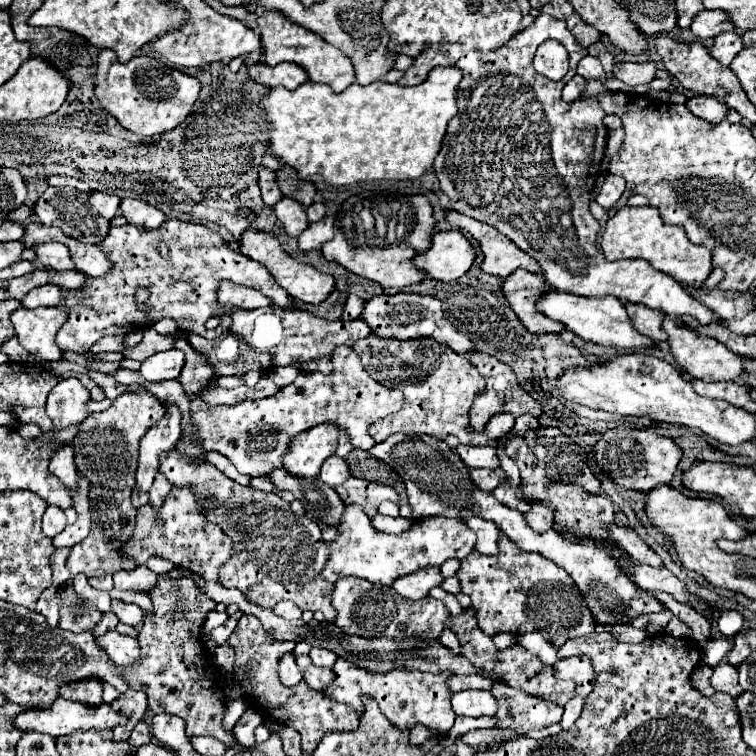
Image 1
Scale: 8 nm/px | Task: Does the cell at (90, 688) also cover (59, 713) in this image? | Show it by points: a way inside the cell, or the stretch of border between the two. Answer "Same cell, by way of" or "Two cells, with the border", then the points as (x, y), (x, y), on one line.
Two cells, with the border (59, 697), (74, 702), (85, 703), (85, 705), (88, 705), (89, 707), (98, 707), (103, 703)

